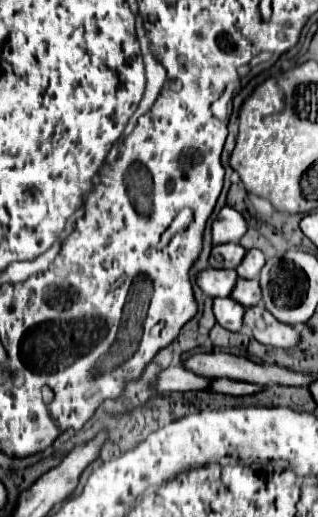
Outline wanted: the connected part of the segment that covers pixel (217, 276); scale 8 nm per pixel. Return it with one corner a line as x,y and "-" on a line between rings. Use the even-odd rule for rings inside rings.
207,268
197,274
197,286
203,290
203,294
217,298
217,296
229,296
233,286
237,282
235,270
217,270

